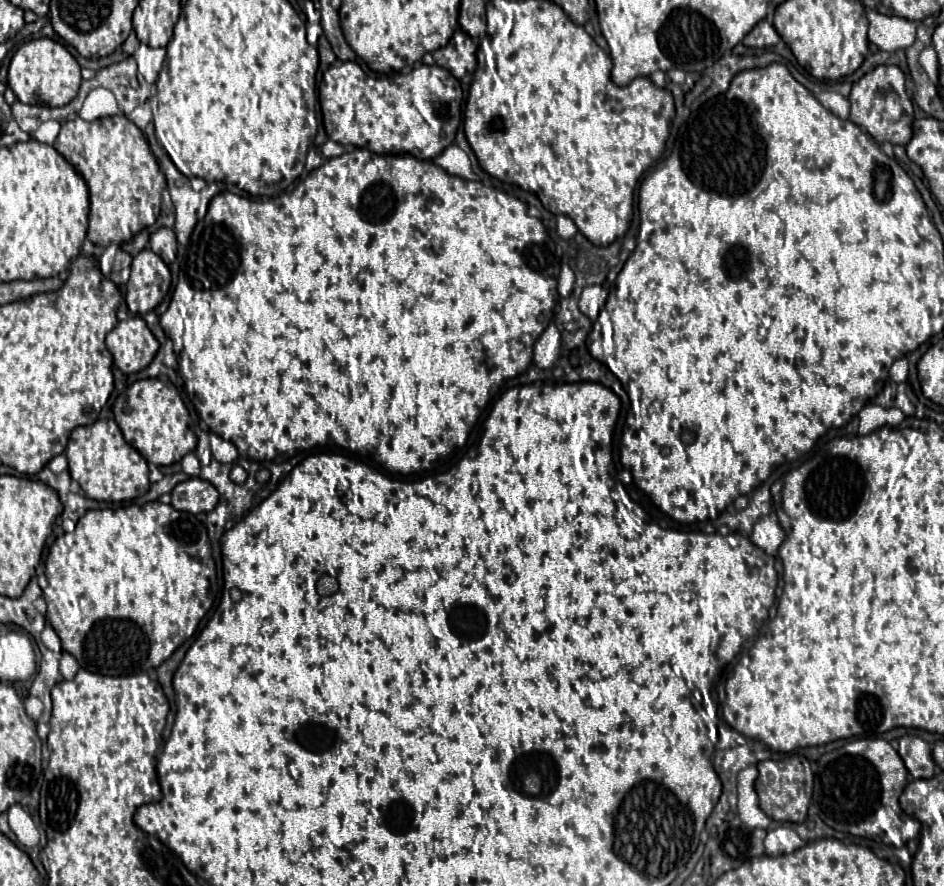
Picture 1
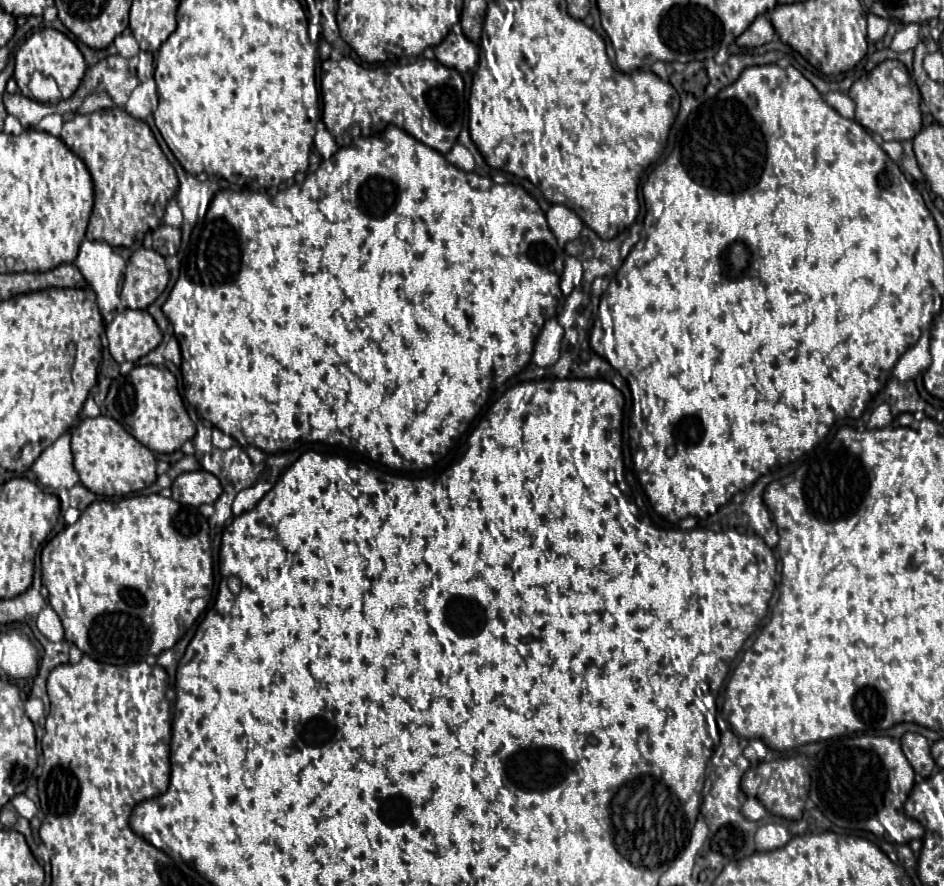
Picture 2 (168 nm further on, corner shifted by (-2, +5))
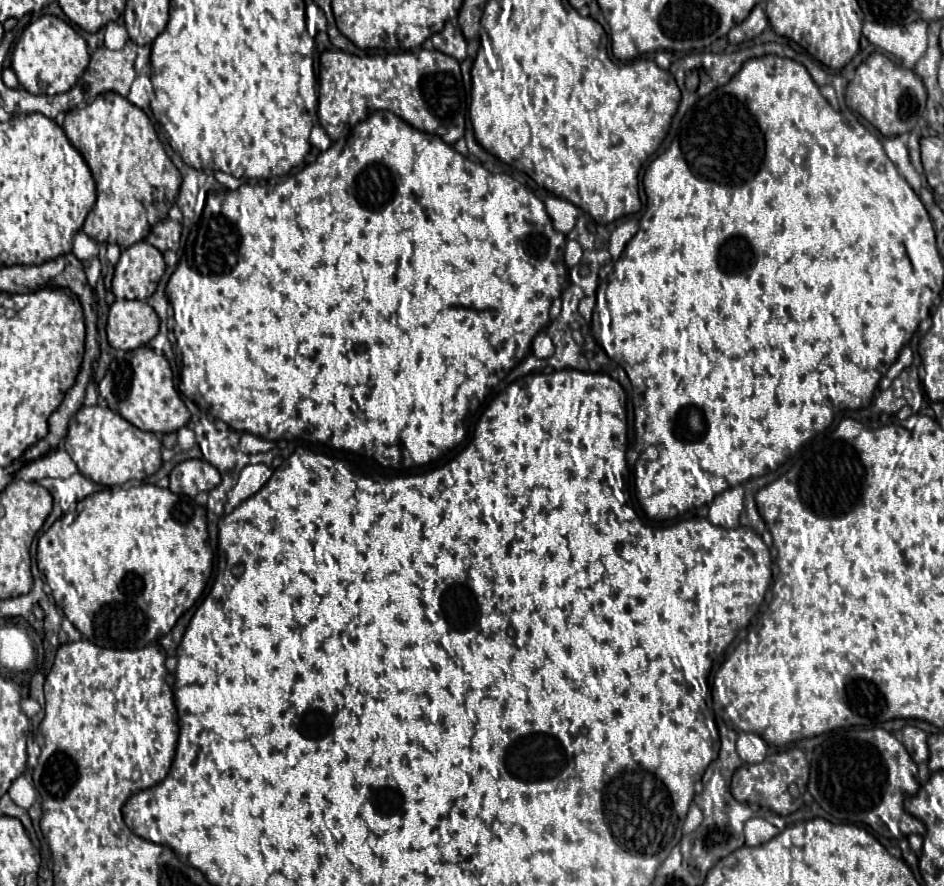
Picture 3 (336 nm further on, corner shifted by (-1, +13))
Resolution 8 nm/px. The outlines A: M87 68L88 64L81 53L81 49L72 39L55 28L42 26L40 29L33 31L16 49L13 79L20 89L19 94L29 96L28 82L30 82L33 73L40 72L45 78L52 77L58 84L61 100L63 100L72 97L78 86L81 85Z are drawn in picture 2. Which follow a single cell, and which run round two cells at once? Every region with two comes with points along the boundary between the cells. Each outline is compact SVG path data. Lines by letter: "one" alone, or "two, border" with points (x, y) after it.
A: one

